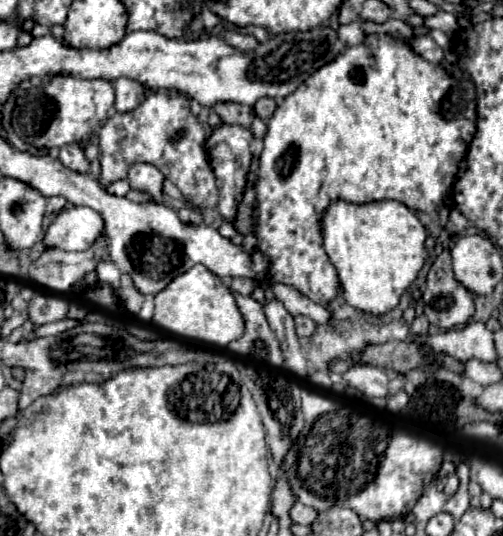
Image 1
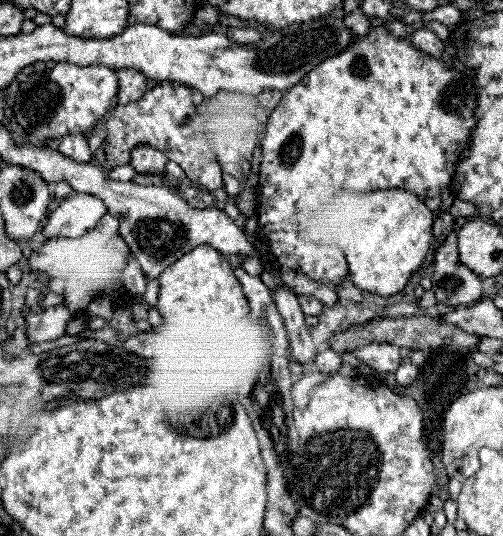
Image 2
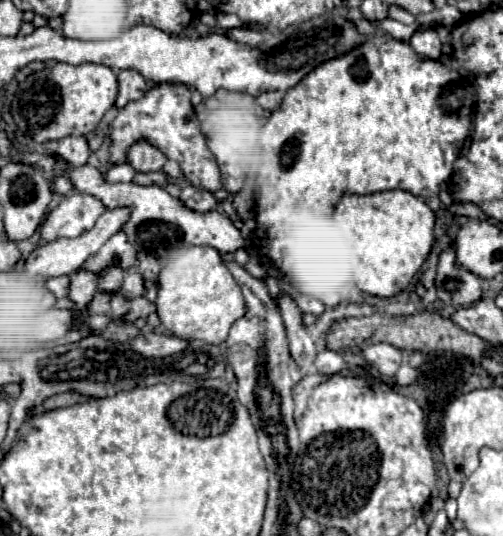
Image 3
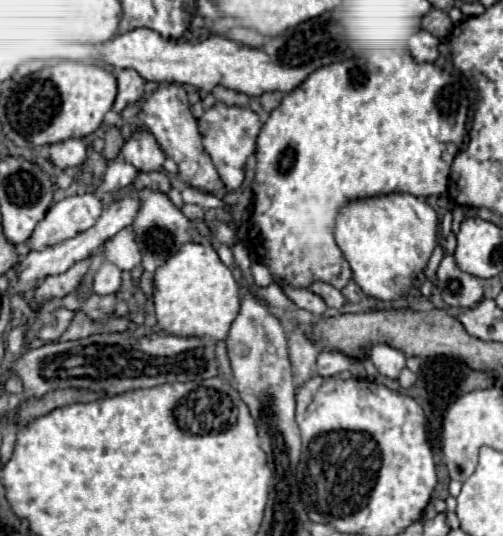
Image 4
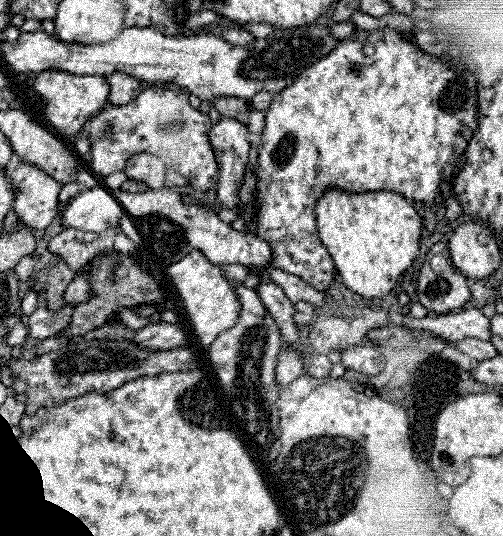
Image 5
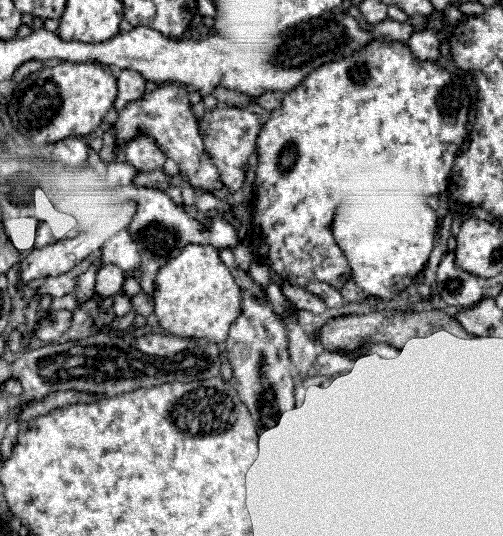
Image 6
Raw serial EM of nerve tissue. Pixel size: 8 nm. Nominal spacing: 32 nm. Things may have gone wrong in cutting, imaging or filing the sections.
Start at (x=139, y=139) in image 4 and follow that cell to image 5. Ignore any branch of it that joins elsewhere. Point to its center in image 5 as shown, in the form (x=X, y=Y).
(x=147, y=168)

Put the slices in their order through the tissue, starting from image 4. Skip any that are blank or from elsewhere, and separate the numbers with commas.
4, 6, 3, 2, 1, 5

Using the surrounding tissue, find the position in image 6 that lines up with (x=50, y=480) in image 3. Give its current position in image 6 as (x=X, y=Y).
(x=50, y=480)

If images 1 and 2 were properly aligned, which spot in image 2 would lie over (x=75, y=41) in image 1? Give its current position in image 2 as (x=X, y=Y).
(x=79, y=29)

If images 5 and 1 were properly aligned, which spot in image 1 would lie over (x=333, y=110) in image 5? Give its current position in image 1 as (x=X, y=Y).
(x=338, y=116)

